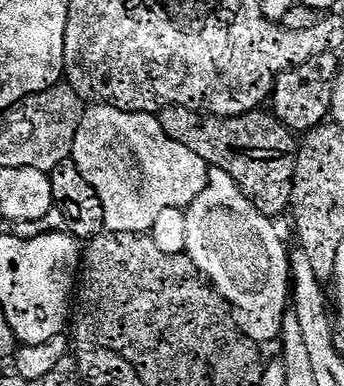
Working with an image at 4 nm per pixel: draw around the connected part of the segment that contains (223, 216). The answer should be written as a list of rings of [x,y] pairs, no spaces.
[[[214,168],[210,170],[205,191],[186,210],[186,216],[185,256],[241,318],[247,340],[278,342],[293,290],[289,249],[275,234],[272,218],[259,212],[255,202],[225,171]]]

